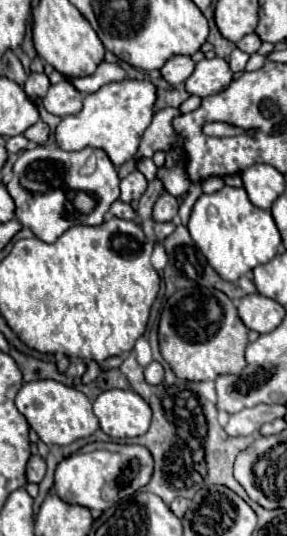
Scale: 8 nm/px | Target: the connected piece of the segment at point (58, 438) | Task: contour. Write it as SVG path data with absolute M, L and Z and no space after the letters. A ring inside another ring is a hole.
M34 380L22 384L16 396L16 408L24 414L30 428L38 434L44 444L66 446L78 438L86 438L98 430L98 418L92 412L92 402L84 392L60 384L56 380Z

